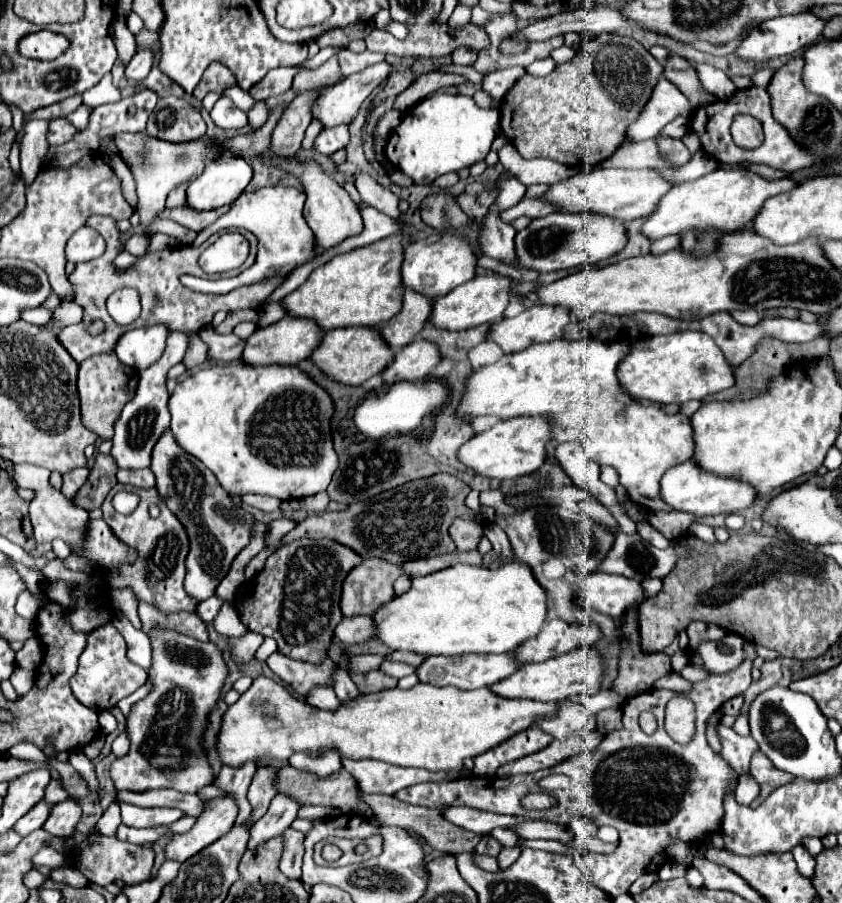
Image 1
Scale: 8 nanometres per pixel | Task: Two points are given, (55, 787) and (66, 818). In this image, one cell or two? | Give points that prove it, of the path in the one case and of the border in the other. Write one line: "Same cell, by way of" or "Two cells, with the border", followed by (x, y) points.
Two cells, with the border (50, 806), (55, 805), (55, 803), (65, 802), (66, 800), (74, 800)

